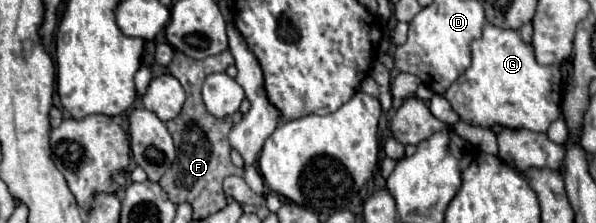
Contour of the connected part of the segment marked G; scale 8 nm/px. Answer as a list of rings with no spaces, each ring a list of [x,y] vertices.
[[[485,24],[481,38],[471,42],[471,66],[459,76],[459,82],[453,82],[445,92],[451,108],[465,124],[479,128],[493,128],[499,124],[533,132],[547,132],[549,124],[561,118],[561,96],[561,70],[537,64],[533,48],[521,42],[519,32],[501,30],[493,24]]]

